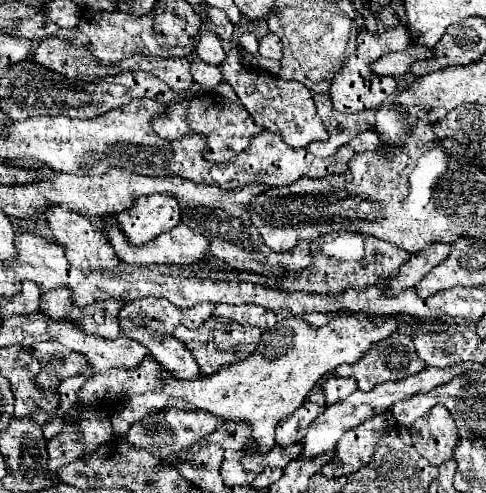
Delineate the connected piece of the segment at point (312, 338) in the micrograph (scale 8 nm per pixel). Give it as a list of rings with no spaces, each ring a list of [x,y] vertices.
[[[342,314],[332,318],[326,326],[310,328],[302,318],[288,318],[276,322],[272,328],[264,330],[258,350],[242,362],[228,364],[218,372],[196,378],[190,382],[182,382],[176,378],[168,378],[168,386],[162,394],[146,392],[142,395],[132,395],[120,404],[118,411],[111,415],[111,423],[116,434],[124,436],[130,426],[144,416],[150,416],[154,410],[162,410],[170,396],[184,398],[196,408],[208,410],[216,416],[228,420],[246,420],[252,428],[252,438],[256,440],[256,450],[268,452],[274,446],[274,428],[276,424],[298,410],[306,398],[306,394],[314,388],[314,384],[336,366],[348,362],[354,364],[362,352],[370,348],[372,342],[386,338],[398,330],[400,322],[394,316],[382,318],[358,318],[350,314]]]

